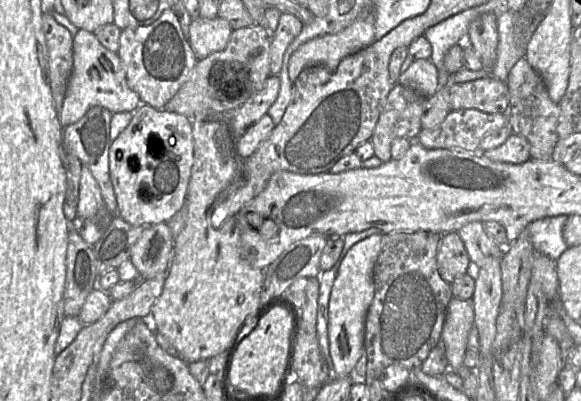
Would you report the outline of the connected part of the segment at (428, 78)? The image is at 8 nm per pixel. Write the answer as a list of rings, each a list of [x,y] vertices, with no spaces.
[[[416,59],[397,81],[407,86],[424,98],[434,95],[440,88],[440,74],[430,59]]]

